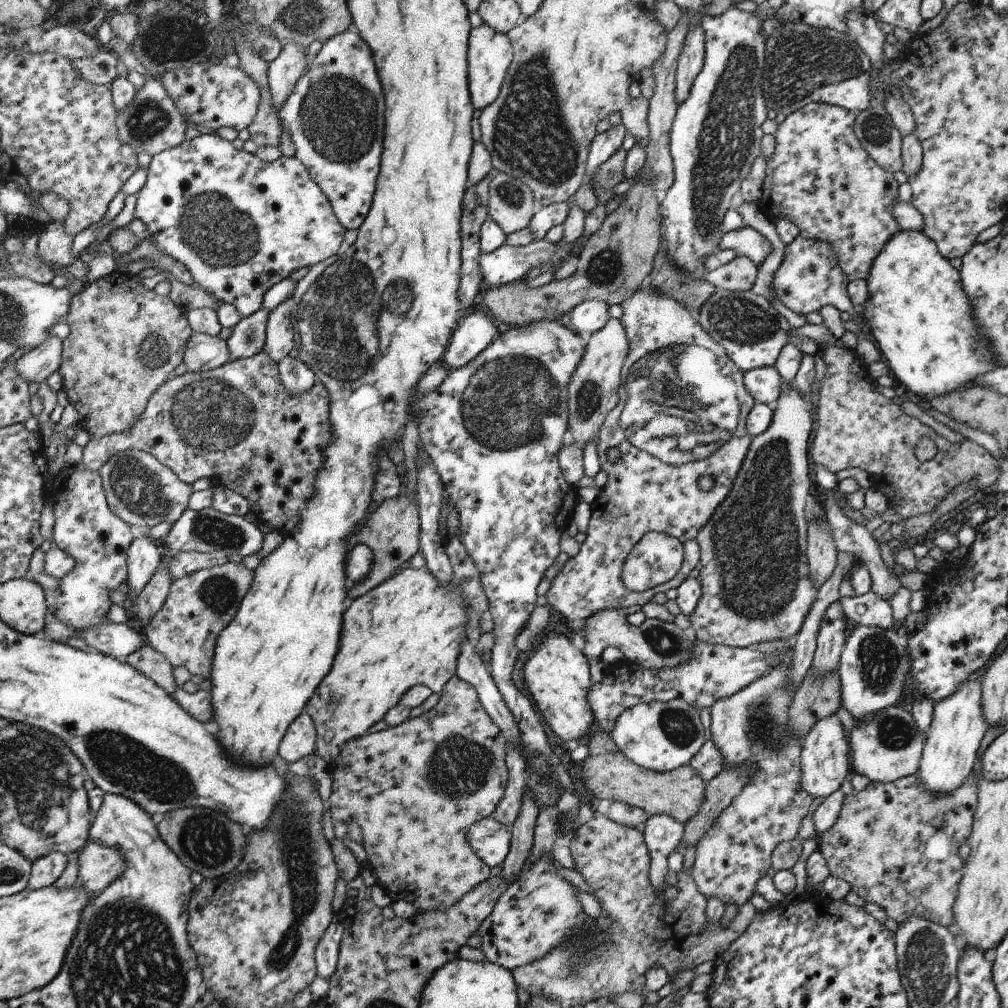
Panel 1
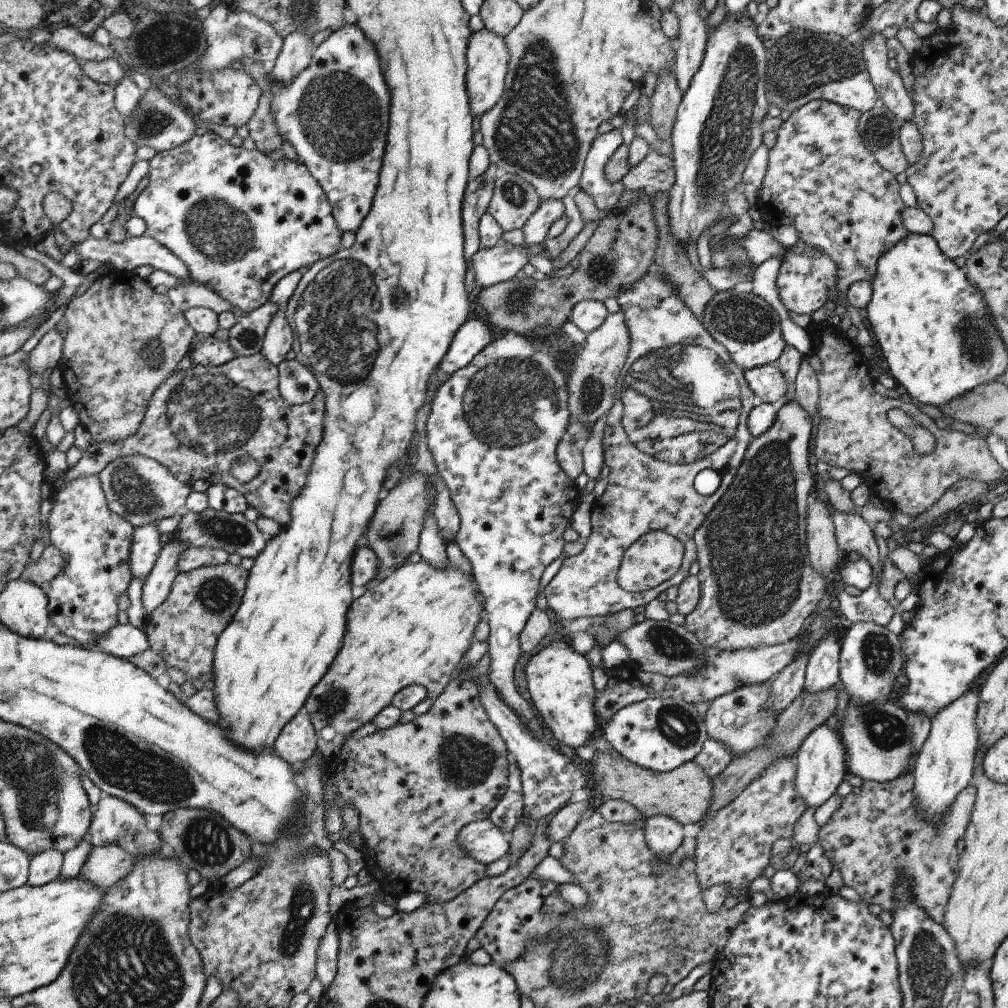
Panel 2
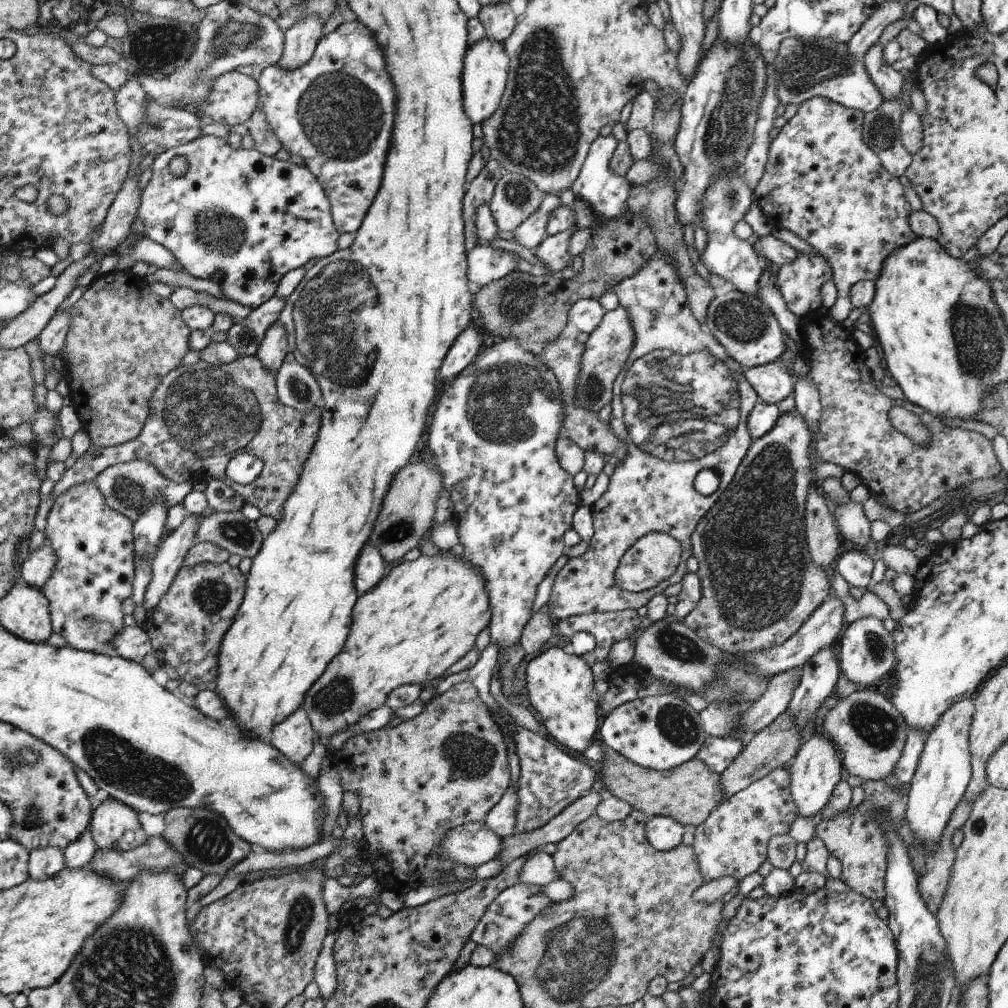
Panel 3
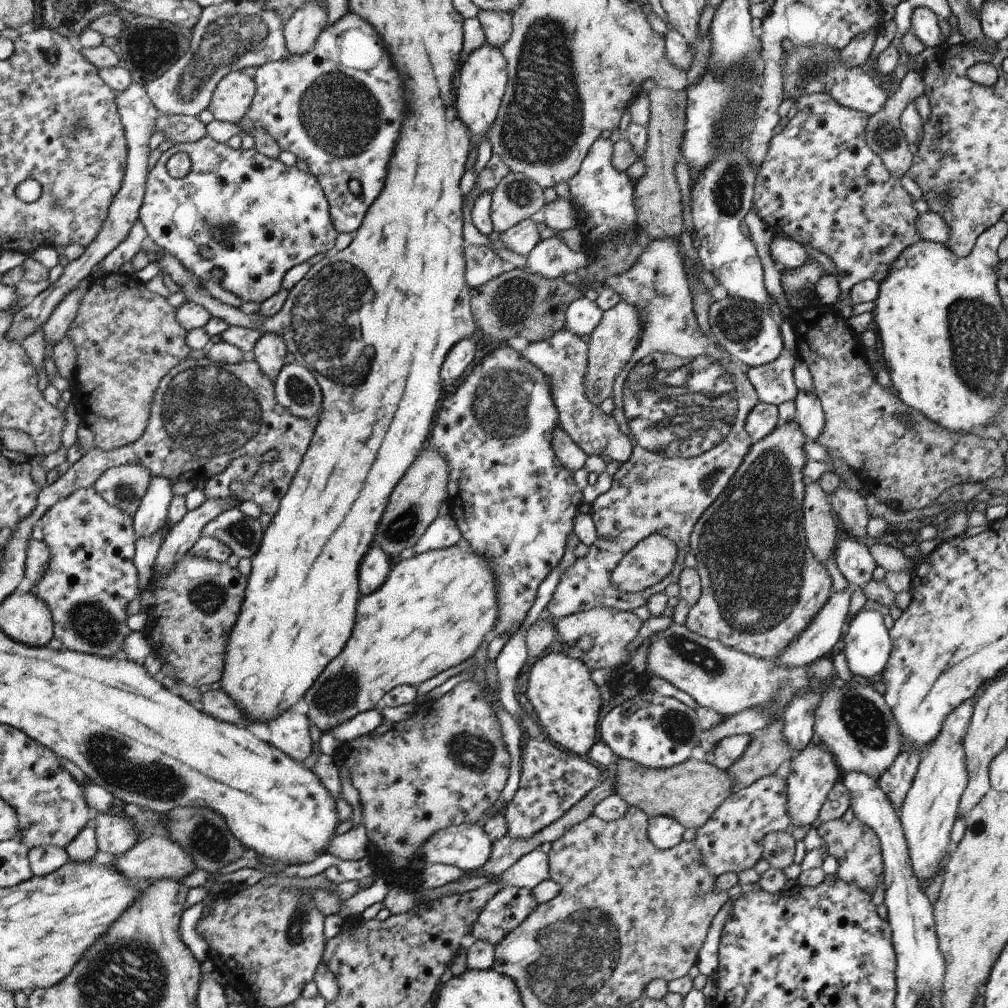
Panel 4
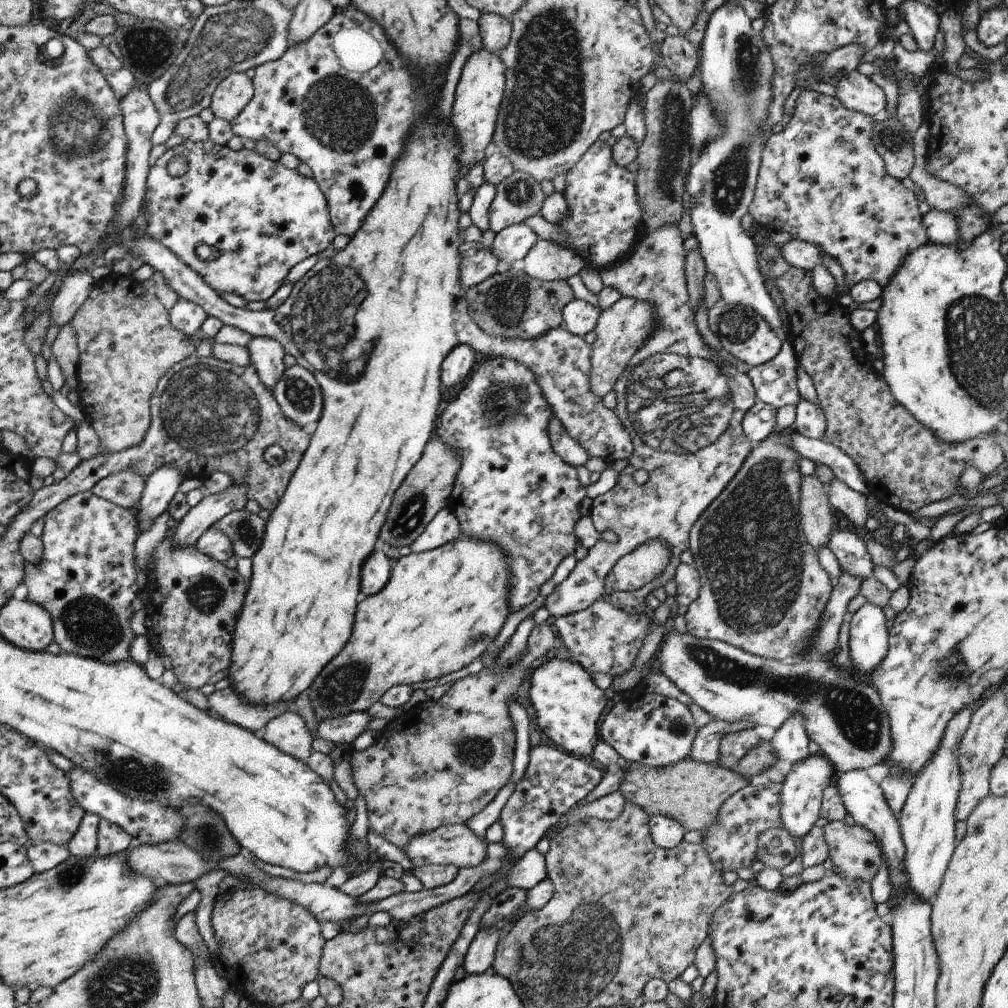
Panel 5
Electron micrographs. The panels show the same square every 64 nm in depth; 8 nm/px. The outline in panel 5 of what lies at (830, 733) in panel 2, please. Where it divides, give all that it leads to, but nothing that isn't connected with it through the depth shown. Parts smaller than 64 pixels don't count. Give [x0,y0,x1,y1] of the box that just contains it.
[780,754,837,838]

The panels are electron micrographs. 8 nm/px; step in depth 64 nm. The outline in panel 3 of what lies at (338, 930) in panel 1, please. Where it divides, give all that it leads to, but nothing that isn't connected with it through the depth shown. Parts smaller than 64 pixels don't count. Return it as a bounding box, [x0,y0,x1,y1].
[315,932,337,999]

